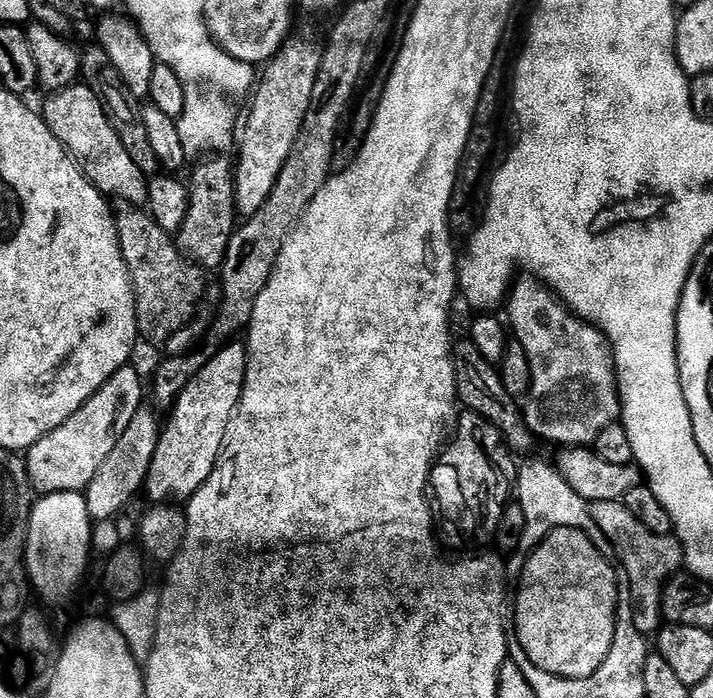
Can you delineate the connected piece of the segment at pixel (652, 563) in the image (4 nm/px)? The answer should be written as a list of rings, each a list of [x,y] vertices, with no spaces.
[[[618,500],[589,504],[588,513],[594,518],[594,526],[598,526],[598,530],[602,530],[604,537],[616,548],[622,576],[630,590],[634,626],[645,638],[659,633],[662,627],[660,602],[664,597],[664,586],[681,571],[684,564],[684,549],[680,541],[675,535],[650,534],[650,530],[646,530],[646,526],[642,526],[642,522],[638,522],[638,518],[634,518],[634,514],[630,514],[630,510],[626,510],[624,503]]]

